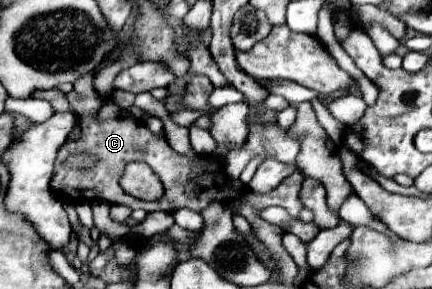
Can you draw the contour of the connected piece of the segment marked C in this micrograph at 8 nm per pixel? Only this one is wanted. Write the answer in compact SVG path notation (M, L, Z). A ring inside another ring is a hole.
M86 73L84 77L80 77L74 83L74 91L68 93L68 101L72 105L72 113L76 115L76 127L72 129L72 133L68 135L68 141L60 147L58 151L58 159L56 159L56 167L54 167L54 177L52 177L52 189L72 201L84 201L84 199L106 199L114 205L128 205L130 209L144 209L144 211L166 211L166 213L174 213L182 207L192 209L196 213L200 213L202 209L206 209L212 201L246 201L246 205L254 205L254 209L258 209L258 213L270 205L278 205L282 209L288 211L288 215L292 219L298 219L300 211L302 211L302 201L300 201L300 187L304 181L304 173L296 171L290 177L286 177L274 191L270 193L254 193L250 189L242 189L236 191L230 185L230 179L224 175L226 171L222 169L222 159L212 157L212 155L202 155L202 175L192 177L192 169L194 169L194 161L186 155L176 153L164 135L154 135L146 125L138 125L138 121L134 119L126 119L126 117L116 117L116 119L108 119L108 121L96 121L94 115L102 105L102 99L96 95L94 85L92 85L94 73ZM74 153L90 153L96 157L96 167L94 173L92 169L88 171L76 171L76 169L68 169L64 167L66 159ZM128 161L144 161L148 163L156 175L160 177L162 185L164 185L164 195L158 201L142 201L136 199L128 193L122 191L122 187L118 185L118 179L122 175L122 169Z

